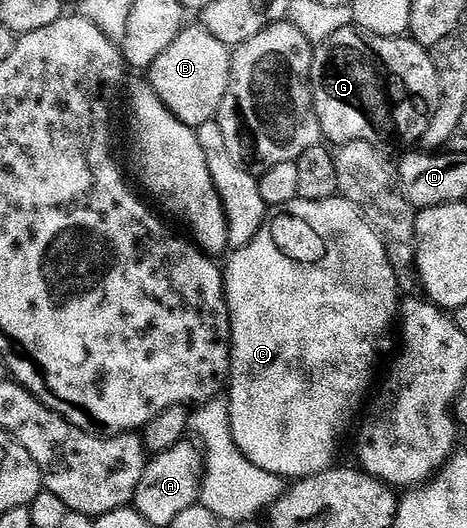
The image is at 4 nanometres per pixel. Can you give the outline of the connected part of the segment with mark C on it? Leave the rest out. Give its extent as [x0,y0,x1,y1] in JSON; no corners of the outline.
[225,196,401,479]

